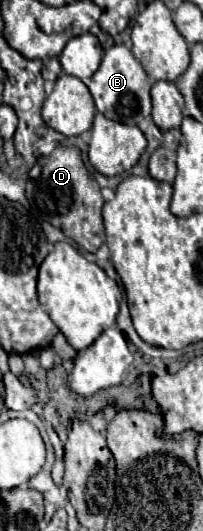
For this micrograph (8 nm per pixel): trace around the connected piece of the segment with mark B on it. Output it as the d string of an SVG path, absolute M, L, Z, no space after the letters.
M115 44L105 52L99 70L89 78L87 88L93 94L97 110L109 120L121 124L139 124L151 114L151 80L125 44Z

